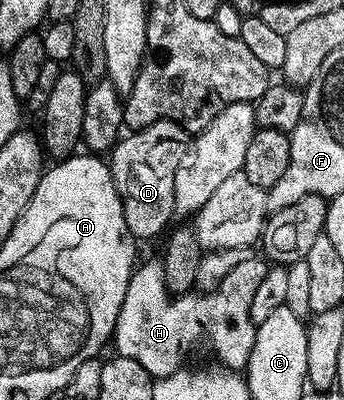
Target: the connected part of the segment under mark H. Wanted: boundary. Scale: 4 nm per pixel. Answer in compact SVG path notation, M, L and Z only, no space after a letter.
M252 255L231 268L215 291L201 296L195 293L182 294L172 300L174 303L157 309L148 306L149 301L157 297L156 287L149 285L148 279L141 275L134 277L129 281L125 302L117 316L114 350L122 357L134 359L156 379L180 370L183 347L195 344L205 332L208 341L217 350L219 361L230 370L242 370L249 361L257 334L256 326L248 323L249 308L253 305L255 291L259 291L259 283L263 283L270 268L268 260Z

